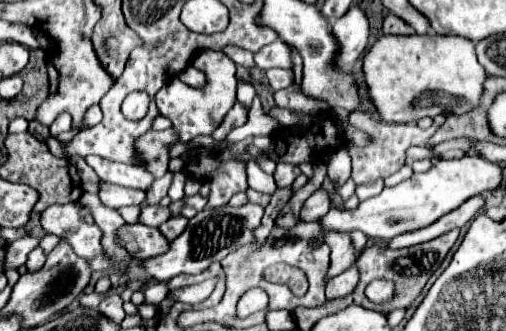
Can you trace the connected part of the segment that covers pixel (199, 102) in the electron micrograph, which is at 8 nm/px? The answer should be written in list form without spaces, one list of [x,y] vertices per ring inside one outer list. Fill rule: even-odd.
[[[201,50],[191,60],[191,66],[205,72],[207,84],[203,88],[187,88],[183,82],[179,82],[179,79],[174,77],[155,96],[159,114],[171,120],[173,130],[175,130],[179,142],[183,142],[183,144],[193,142],[193,138],[197,138],[197,136],[211,136],[215,132],[215,128],[221,124],[225,114],[233,108],[235,86],[237,86],[235,64],[223,52]]]

